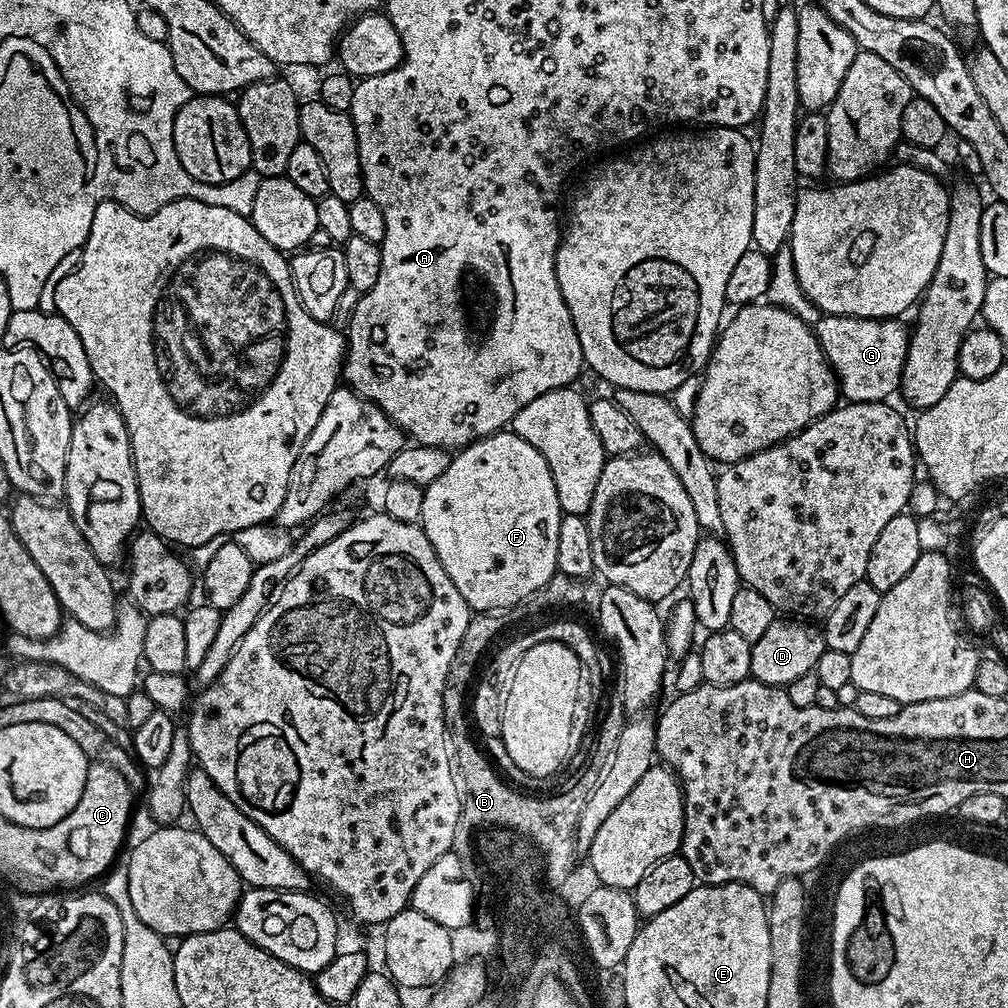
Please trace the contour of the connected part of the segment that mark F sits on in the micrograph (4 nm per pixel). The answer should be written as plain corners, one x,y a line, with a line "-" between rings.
501,430
492,436
483,436
481,440
475,440
468,447
459,449
452,456
450,466
446,466
442,478
434,478
434,482
430,482
423,491
422,510
418,523
423,528
426,538
430,538
430,546
434,546
434,554
438,554
438,562
442,562
442,570
450,574
450,582
458,586
458,594
462,594
462,598
473,613
508,610
504,608
512,608
515,604
530,599
535,592
540,592
543,588
545,591
551,585
552,578
558,571
556,566
558,526
562,513
558,502
558,490
554,490
554,478
550,474
550,466
546,458
542,458
542,454
538,454
538,450
534,450
534,446
526,442
526,438
511,430

